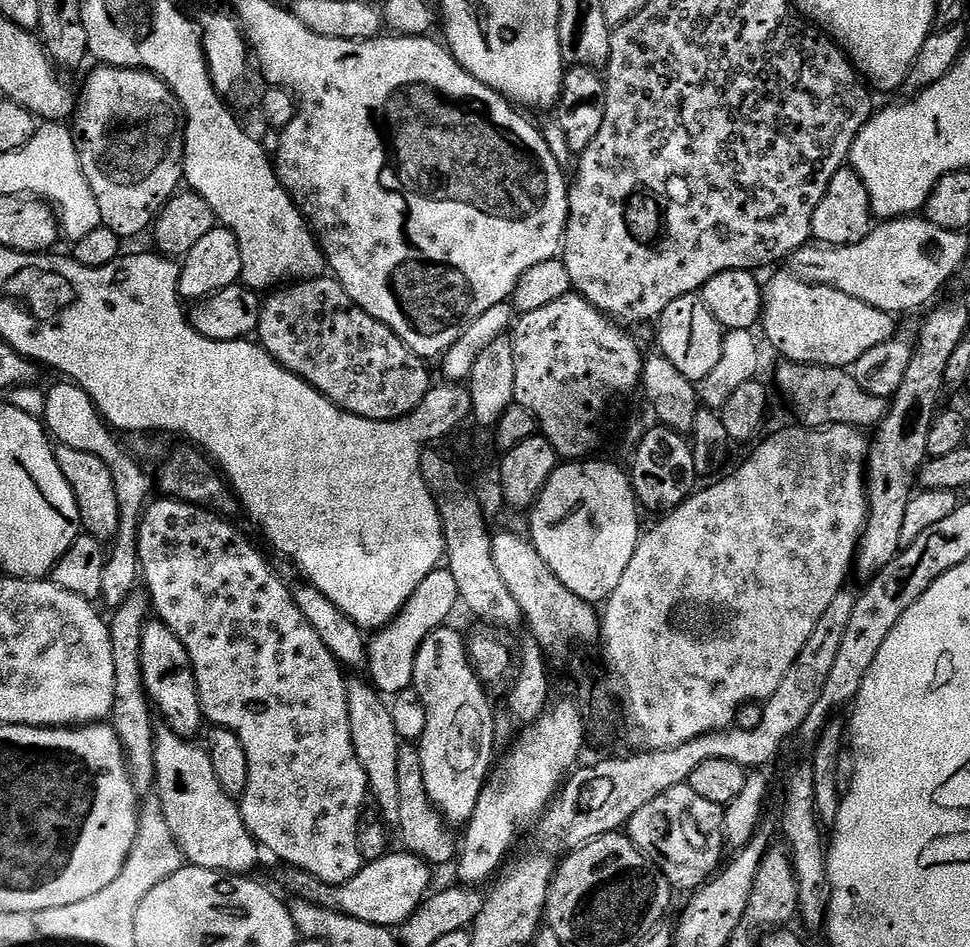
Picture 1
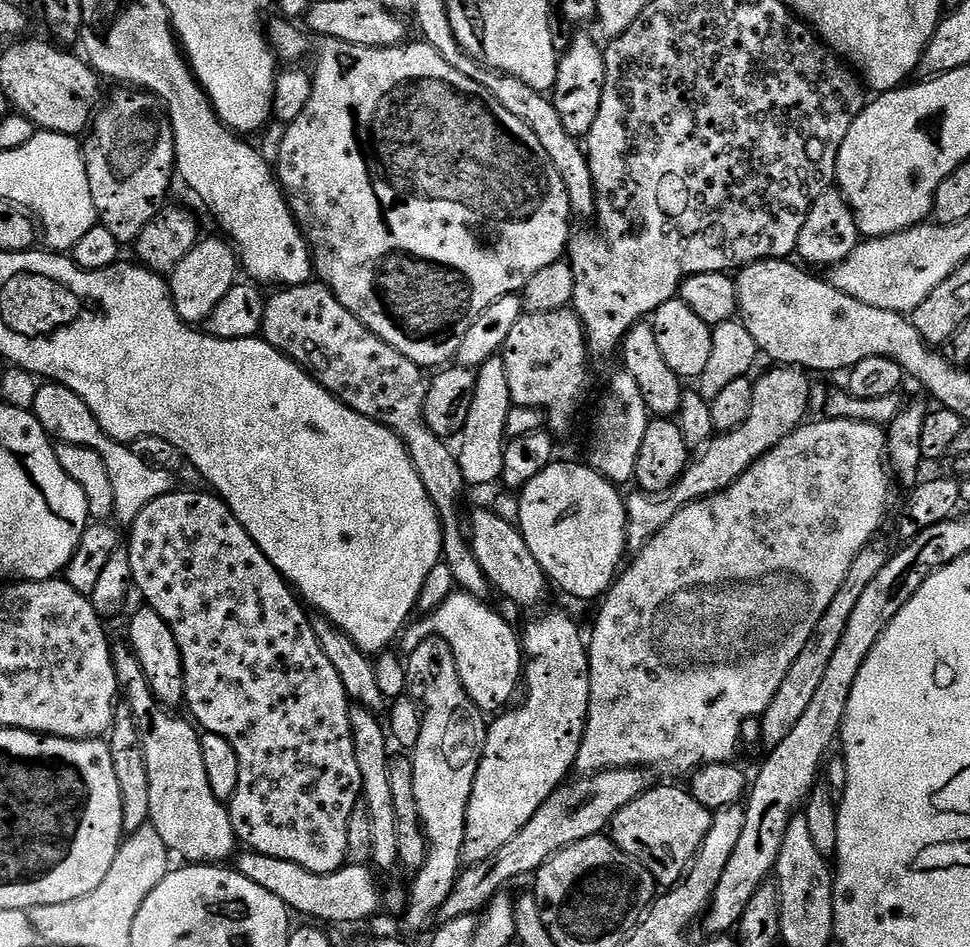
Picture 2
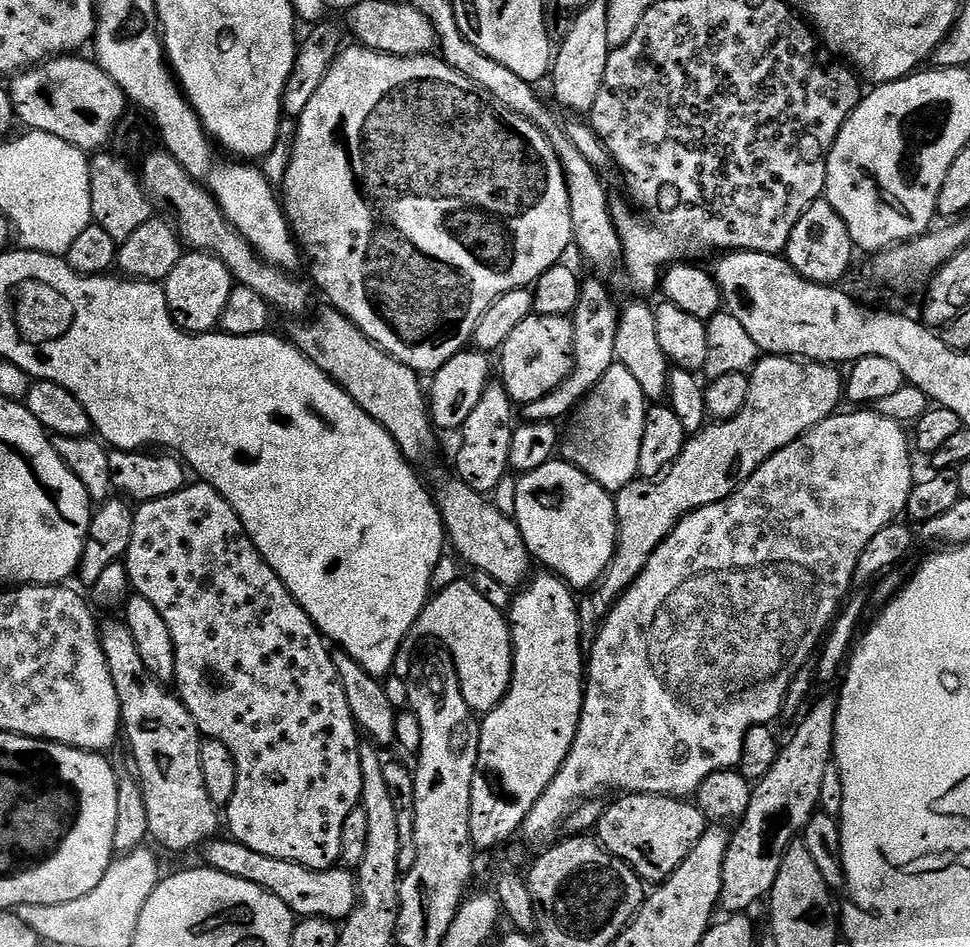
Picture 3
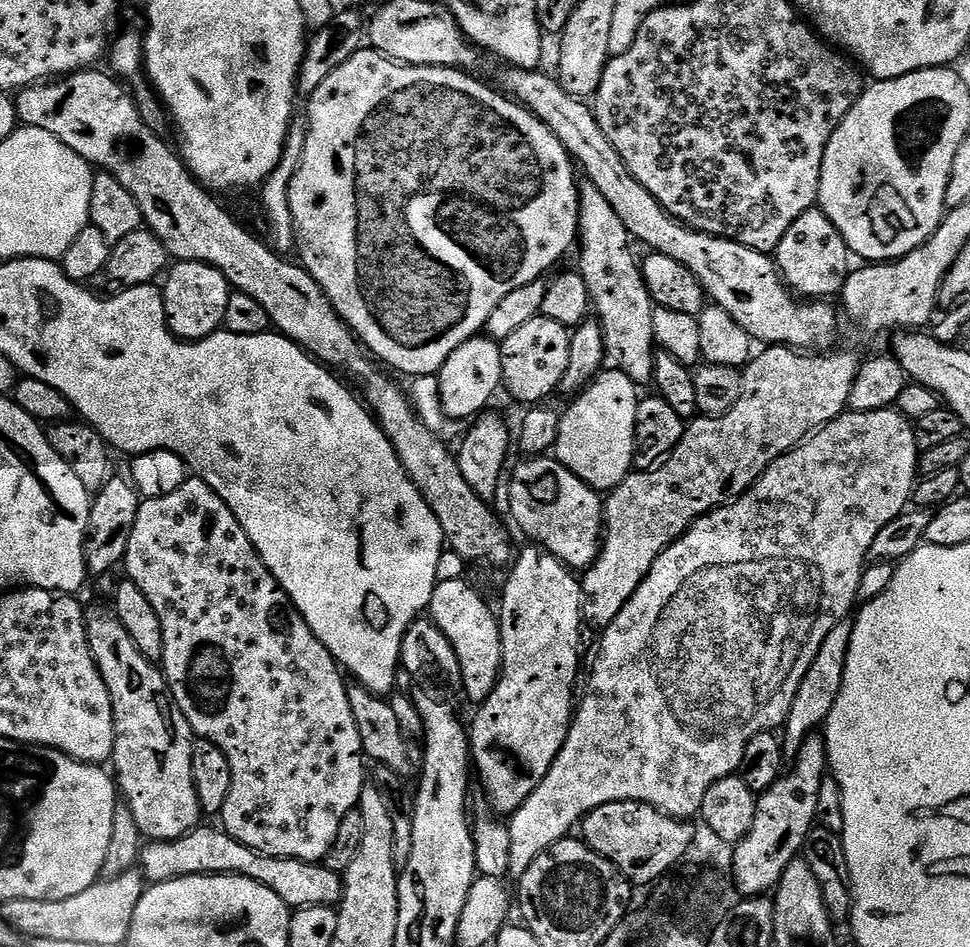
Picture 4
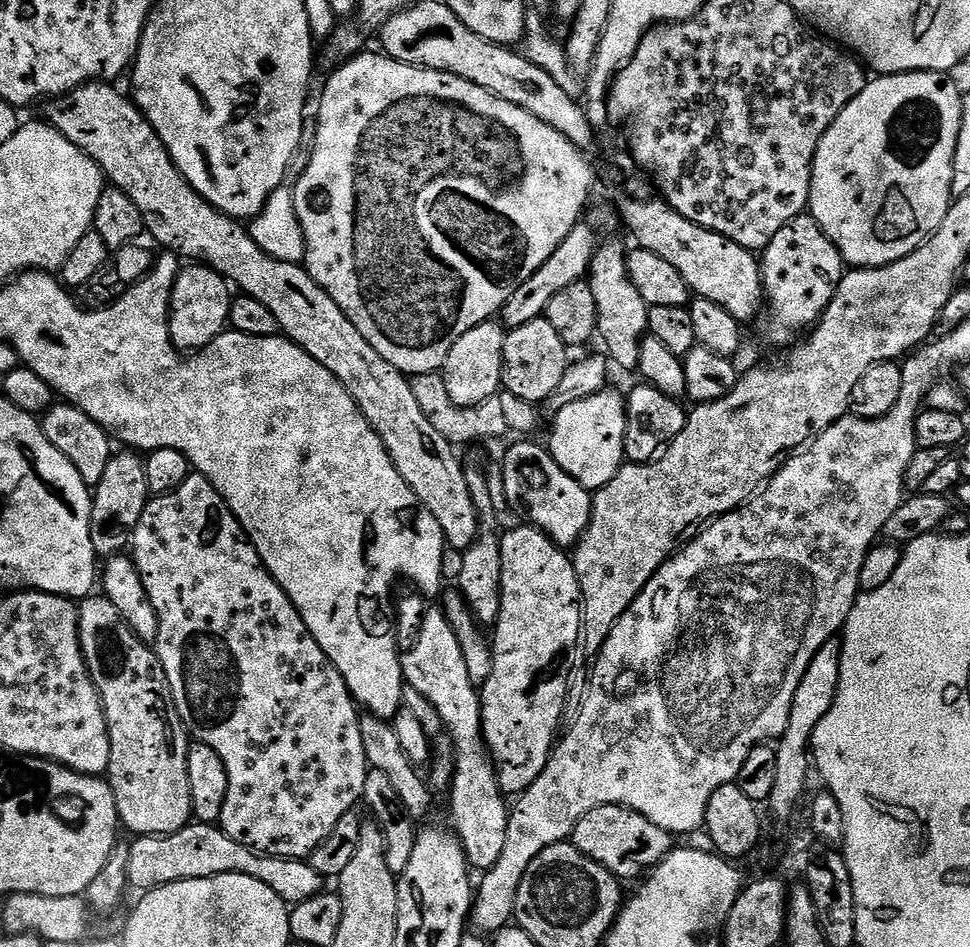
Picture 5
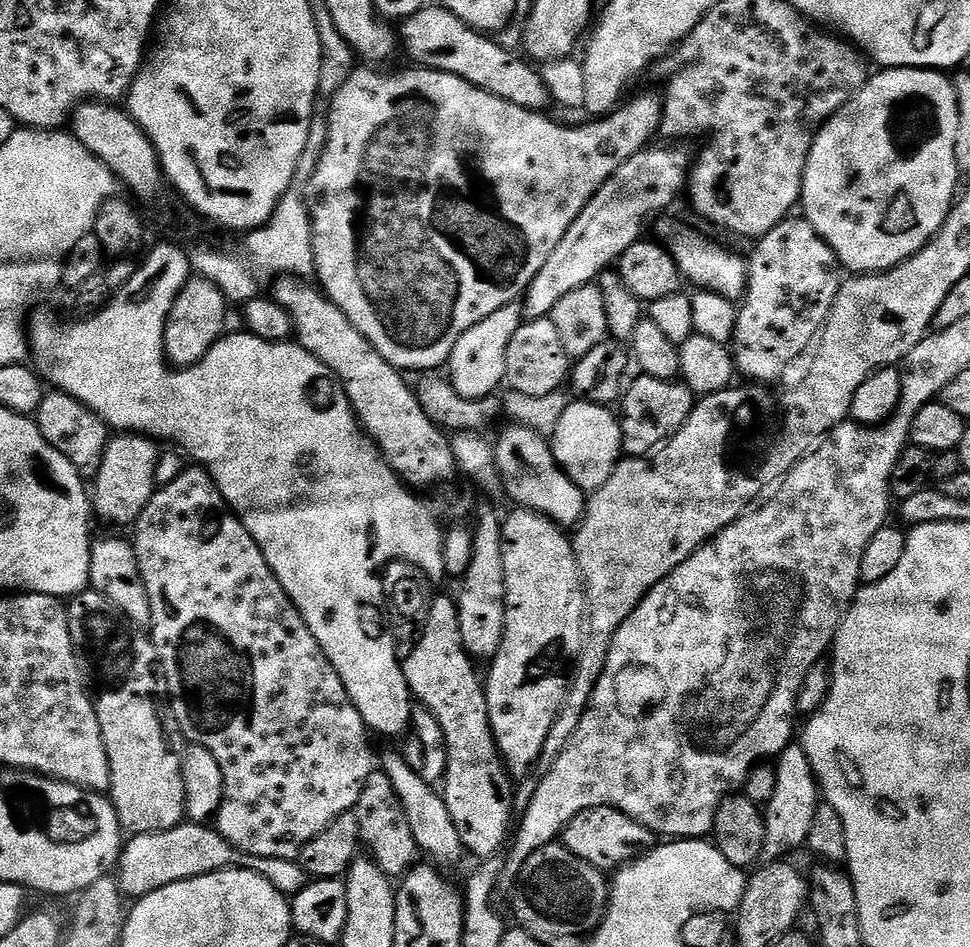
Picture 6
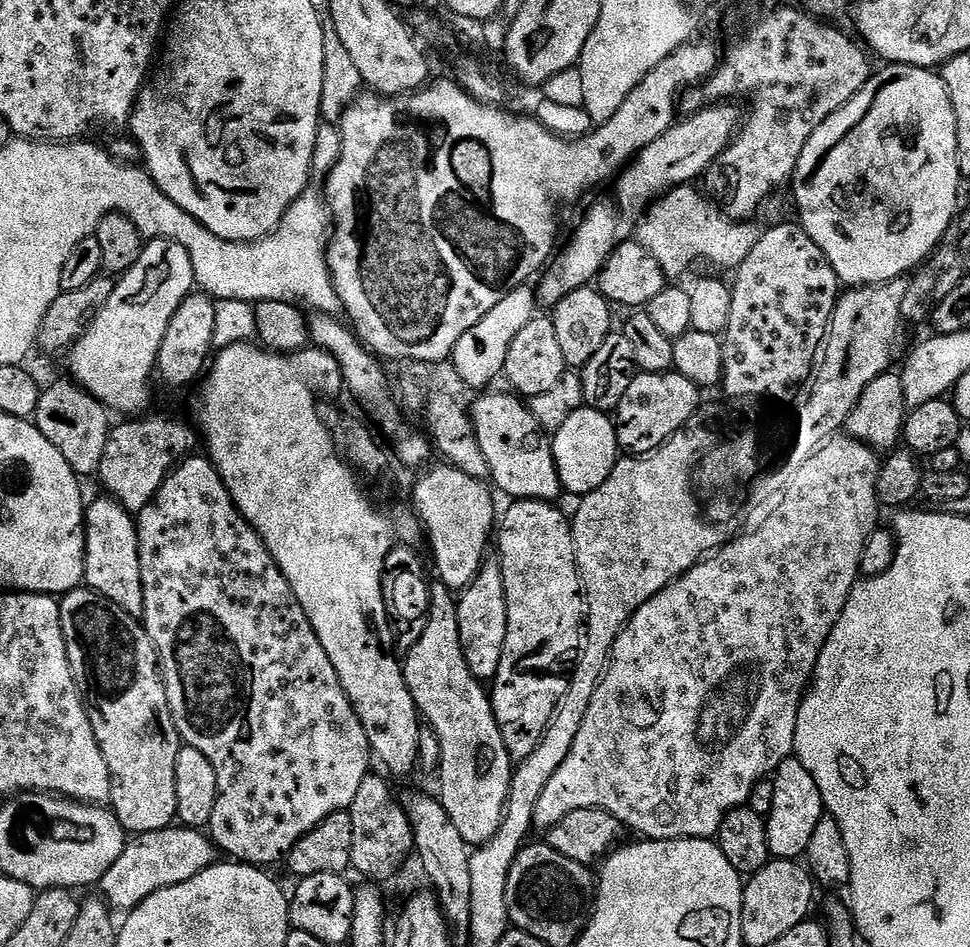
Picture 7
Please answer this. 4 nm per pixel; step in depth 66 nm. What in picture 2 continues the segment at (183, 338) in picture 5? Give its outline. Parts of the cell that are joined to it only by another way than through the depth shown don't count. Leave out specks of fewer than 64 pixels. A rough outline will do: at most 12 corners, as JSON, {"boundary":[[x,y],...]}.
{"boundary":[[201,239],[170,273],[172,301],[203,325],[237,283],[227,239]]}

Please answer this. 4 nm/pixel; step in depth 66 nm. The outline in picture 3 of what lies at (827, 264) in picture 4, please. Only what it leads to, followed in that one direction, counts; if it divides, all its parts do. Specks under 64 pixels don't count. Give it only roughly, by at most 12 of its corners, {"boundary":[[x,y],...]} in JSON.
{"boundary":[[821,198],[790,234],[786,259],[810,282],[836,286],[854,245]]}

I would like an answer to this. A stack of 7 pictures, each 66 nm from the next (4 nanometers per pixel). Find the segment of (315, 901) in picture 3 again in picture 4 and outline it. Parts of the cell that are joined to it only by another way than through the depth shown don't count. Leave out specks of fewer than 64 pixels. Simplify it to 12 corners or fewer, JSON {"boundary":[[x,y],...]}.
{"boundary":[[197,826],[140,849],[149,885],[241,876],[289,909],[339,905],[339,872]]}

